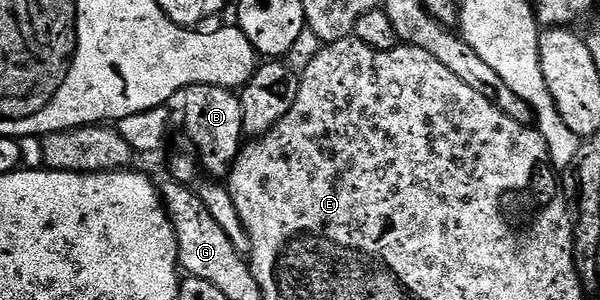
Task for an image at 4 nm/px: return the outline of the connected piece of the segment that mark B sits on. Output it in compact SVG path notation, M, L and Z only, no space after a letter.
M191 85L180 90L179 101L184 133L188 136L189 143L196 148L194 157L199 168L204 173L208 172L209 178L227 178L246 137L242 127L242 103L239 96L233 90L217 85Z

